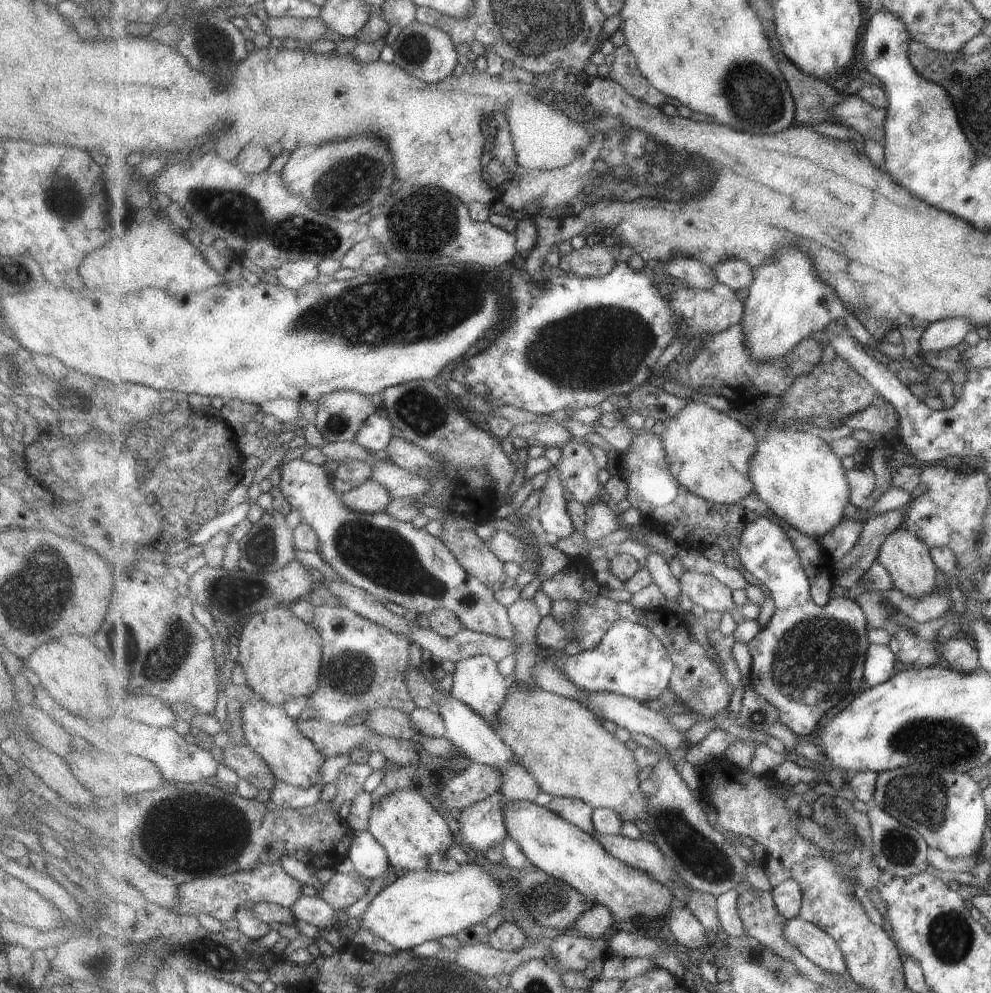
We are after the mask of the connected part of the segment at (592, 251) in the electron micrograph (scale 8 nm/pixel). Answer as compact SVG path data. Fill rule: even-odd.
M597 244L561 255L558 266L563 272L579 275L579 278L601 278L613 272L623 256L624 251L618 247L608 248Z

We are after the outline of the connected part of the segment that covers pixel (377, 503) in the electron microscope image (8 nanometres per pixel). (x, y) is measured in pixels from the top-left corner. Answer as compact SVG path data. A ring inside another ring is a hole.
M373 478L367 480L365 484L343 493L343 501L347 506L351 506L351 510L357 510L363 514L384 512L394 500L393 496L390 496L389 490Z

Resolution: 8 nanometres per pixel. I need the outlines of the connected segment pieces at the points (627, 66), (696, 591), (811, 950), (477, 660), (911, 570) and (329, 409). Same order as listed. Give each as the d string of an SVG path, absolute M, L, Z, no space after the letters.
M619 43L614 51L614 63L609 77L626 87L635 98L648 102L655 107L667 104L667 95L659 92L641 72L635 53L625 43Z
M689 570L680 578L685 596L705 610L729 613L738 606L733 602L733 590L709 573Z
M801 916L788 920L785 924L787 924L785 936L807 958L821 966L823 970L837 972L837 974L849 974L843 950L823 928L806 921Z
M488 655L471 657L461 663L457 663L455 674L452 675L451 694L453 694L453 698L457 698L469 708L473 708L477 714L487 720L487 724L493 730L497 730L497 726L499 726L497 724L499 722L499 712L501 712L505 700L509 698L512 685L511 679L501 674L499 663L495 658Z
M897 529L892 532L881 546L878 562L888 571L896 588L911 598L923 598L925 594L935 594L935 590L939 590L937 567L931 556L931 548L911 530Z
M337 390L325 394L317 404L314 423L329 442L355 442L357 432L368 424L368 418L379 412L376 398L355 390Z

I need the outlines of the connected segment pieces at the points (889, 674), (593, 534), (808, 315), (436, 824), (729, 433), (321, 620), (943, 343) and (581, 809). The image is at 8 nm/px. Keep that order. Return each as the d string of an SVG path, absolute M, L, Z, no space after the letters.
M870 644L866 654L865 678L868 688L883 684L894 677L898 655L891 652L887 644Z
M608 499L597 504L585 504L587 509L587 528L584 535L591 542L601 542L610 539L613 532L623 529L620 524L619 513L614 504Z
M785 246L783 250L779 250L779 258L765 262L757 272L754 272L754 281L748 292L742 321L747 348L757 362L781 363L783 358L787 358L787 354L791 354L791 350L795 350L799 342L811 338L809 336L814 332L824 331L833 322L833 318L837 318L837 314L839 319L834 320L843 321L841 318L849 316L841 296L829 284L823 282L821 274L817 272L815 260L807 252L803 252L799 246Z
M414 784L385 796L379 804L372 806L367 830L371 831L379 844L387 850L390 866L398 872L456 872L455 870L461 868L458 862L447 860L447 854L455 846L455 836L445 822L442 810L433 806Z
M691 400L665 423L662 436L667 462L673 476L687 490L702 499L722 505L743 503L751 494L756 493L750 470L759 440L739 417L711 408L709 404Z
M304 597L290 609L299 620L317 628L323 638L321 686L315 694L311 694L314 718L321 720L323 725L345 725L351 716L379 708L393 708L411 714L418 707L411 698L405 678L407 670L411 668L411 640L405 634L373 622L343 605L319 606Z
M967 318L935 322L924 330L920 339L921 350L936 353L948 348L961 348L963 338L971 332L971 328L971 322Z
M554 797L548 804L548 809L593 835L592 816L596 808L592 804L575 797Z

